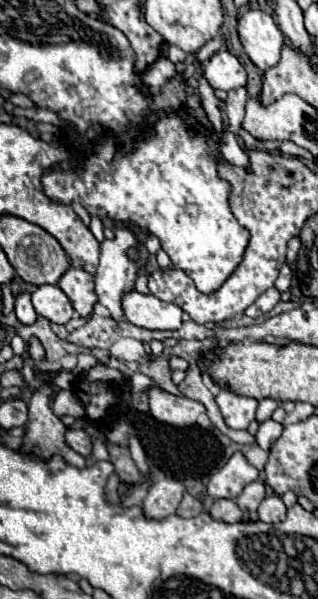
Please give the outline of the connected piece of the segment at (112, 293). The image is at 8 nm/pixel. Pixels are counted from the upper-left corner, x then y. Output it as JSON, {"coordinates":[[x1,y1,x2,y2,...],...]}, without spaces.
{"coordinates":[[117,225,113,241,105,239,101,243,101,263,95,273,95,293,99,303,111,311,113,319,123,319,121,299,135,287,135,277,139,271,137,263,127,257,127,249,131,245,137,247,137,239,133,231,123,225]]}

